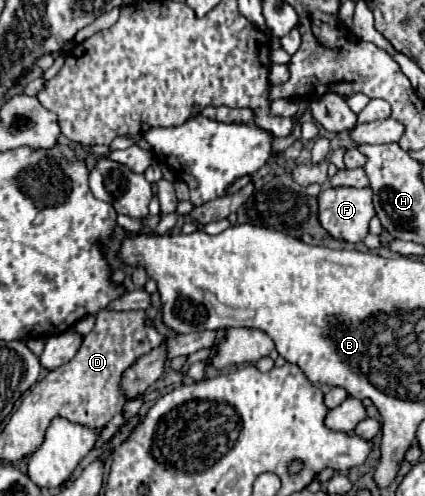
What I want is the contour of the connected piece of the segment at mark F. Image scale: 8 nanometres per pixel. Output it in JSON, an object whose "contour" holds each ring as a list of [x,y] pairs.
{"contour":[[[326,188],[318,196],[320,224],[346,242],[360,242],[374,218],[370,188]]]}

